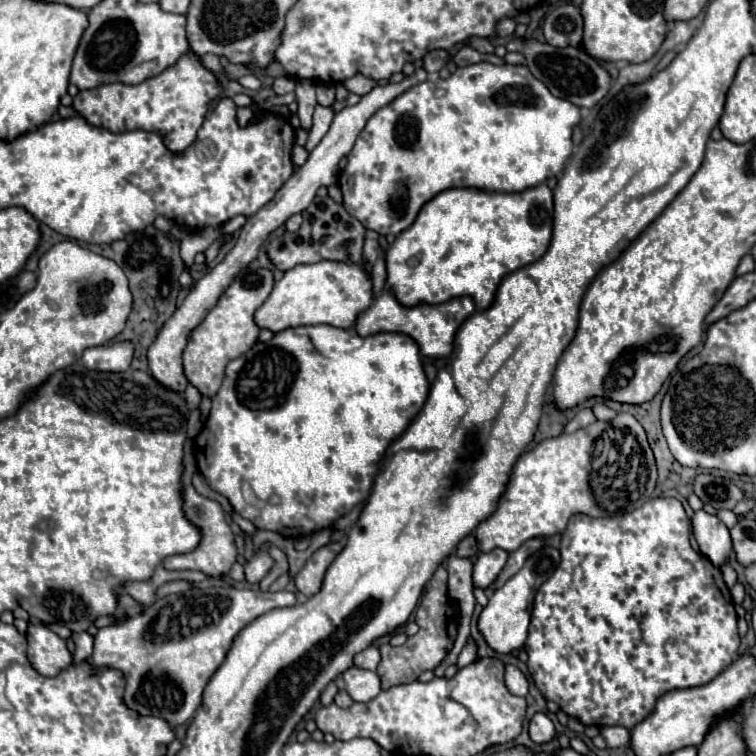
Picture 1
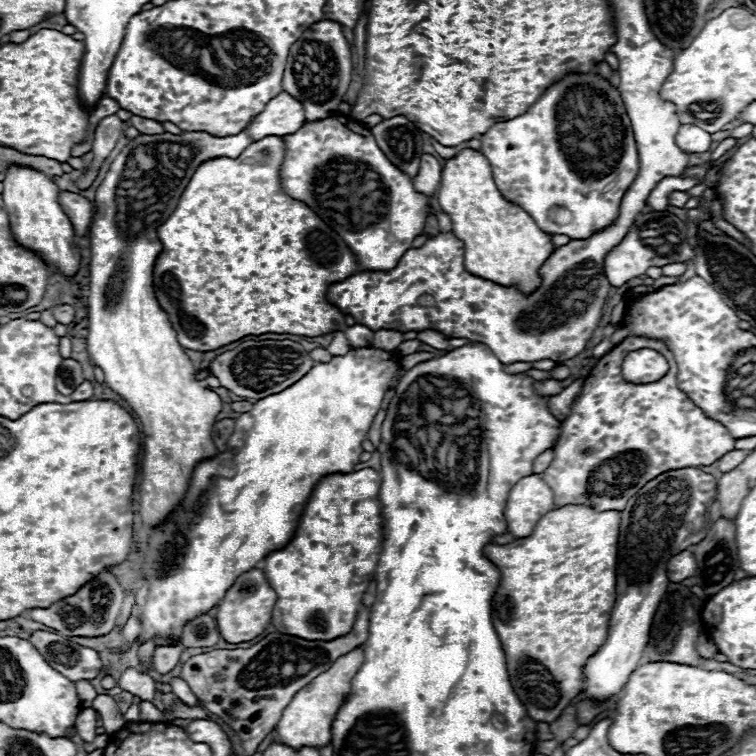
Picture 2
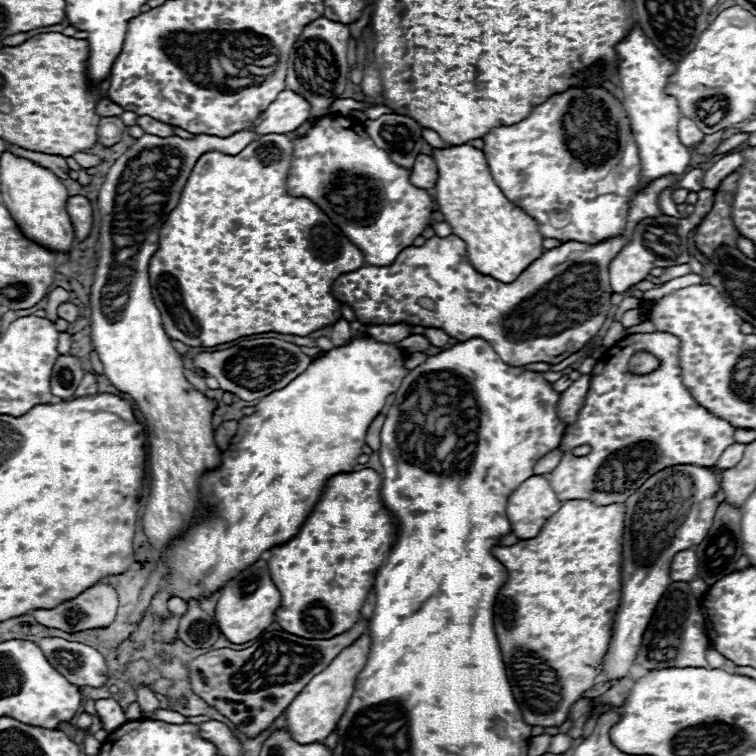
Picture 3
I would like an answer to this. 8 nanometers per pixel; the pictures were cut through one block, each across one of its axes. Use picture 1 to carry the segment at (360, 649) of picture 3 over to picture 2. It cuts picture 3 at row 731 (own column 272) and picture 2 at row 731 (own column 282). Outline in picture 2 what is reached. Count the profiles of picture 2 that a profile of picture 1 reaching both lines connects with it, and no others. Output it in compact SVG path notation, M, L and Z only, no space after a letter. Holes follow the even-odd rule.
M360 646L352 652L348 652L346 656L340 656L340 660L336 660L332 664L332 668L328 668L328 672L322 672L320 676L316 676L316 680L312 680L308 686L304 686L300 692L296 692L296 696L290 700L290 704L282 710L282 716L276 724L276 732L278 732L276 740L294 750L300 750L304 746L320 748L320 746L330 744L332 720L334 720L340 704L344 702L344 696L350 692L350 680L360 670L362 660L364 660L364 652Z

